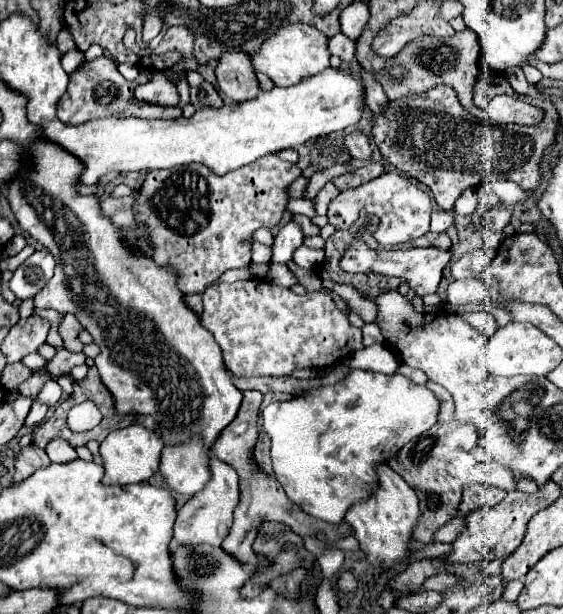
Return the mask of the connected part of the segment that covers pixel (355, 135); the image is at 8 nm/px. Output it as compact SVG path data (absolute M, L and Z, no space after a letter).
M352 132L352 134L346 134L344 136L344 144L350 152L350 156L354 160L368 160L370 154L372 154L372 148L370 148L370 140L364 132Z

